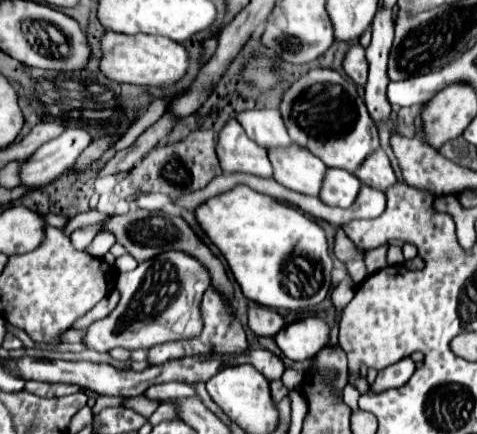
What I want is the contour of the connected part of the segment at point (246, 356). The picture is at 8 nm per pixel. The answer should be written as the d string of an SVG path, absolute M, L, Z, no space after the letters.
M246 350L238 356L238 364L252 364L260 370L266 380L278 380L284 373L284 363L280 358L268 350Z

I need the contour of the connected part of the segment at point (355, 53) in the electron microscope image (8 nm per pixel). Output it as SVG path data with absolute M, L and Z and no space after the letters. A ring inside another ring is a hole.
M352 44L344 58L344 72L360 86L366 86L368 78L368 62L364 56L364 48L360 44Z

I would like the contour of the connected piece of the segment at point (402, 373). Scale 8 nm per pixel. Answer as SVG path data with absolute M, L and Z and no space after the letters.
M402 358L400 362L396 362L396 364L392 364L392 366L378 372L378 376L372 384L372 390L374 392L384 392L388 388L402 386L414 374L414 370L416 370L416 366L414 366L412 358Z

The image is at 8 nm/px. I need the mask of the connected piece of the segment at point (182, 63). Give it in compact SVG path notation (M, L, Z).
M106 32L100 38L100 72L114 82L128 82L140 86L170 86L184 78L188 70L188 52L182 44L148 34L118 34Z

